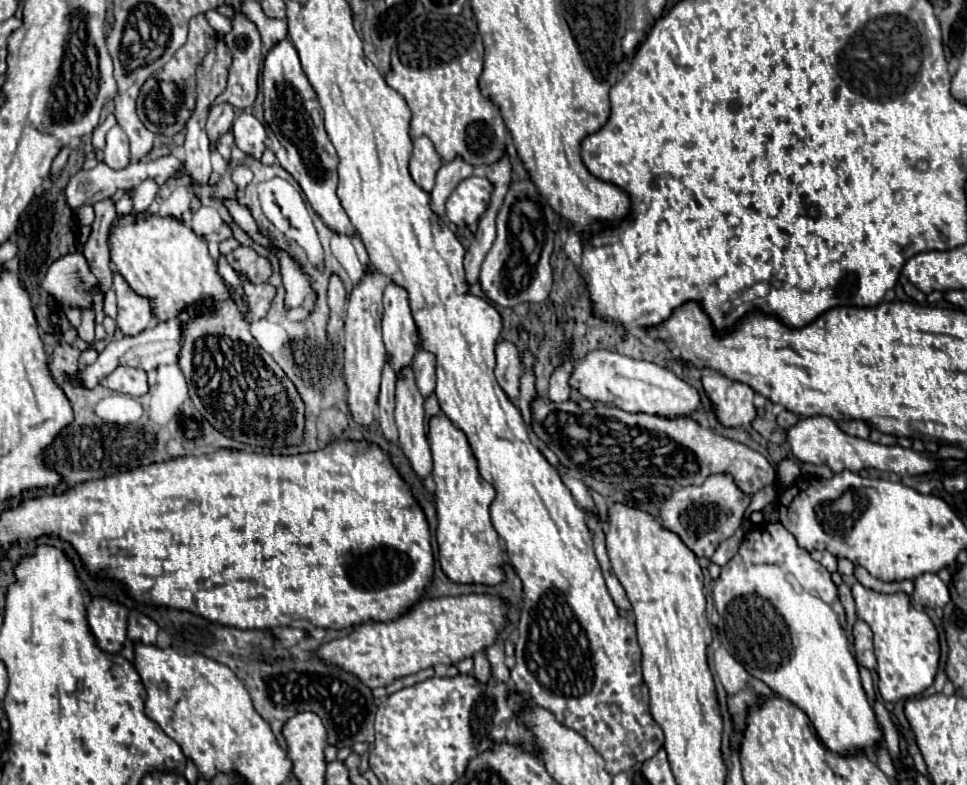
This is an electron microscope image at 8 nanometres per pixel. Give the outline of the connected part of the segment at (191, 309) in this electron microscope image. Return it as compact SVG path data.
M204 297L202 301L194 303L194 305L188 305L186 309L182 309L174 319L168 319L168 321L158 321L154 327L148 327L144 329L142 333L133 336L123 336L119 331L113 334L108 334L105 340L108 340L106 349L98 355L98 361L90 367L84 367L82 369L82 375L80 375L80 383L88 389L92 389L94 385L100 383L100 379L108 377L116 367L120 365L126 365L126 367L136 367L136 369L142 369L142 371L152 371L156 369L158 365L170 365L170 363L176 363L178 361L178 353L180 353L180 347L182 347L182 329L194 319L194 317L200 317L200 315L206 315L206 313L212 313L218 309L218 303Z

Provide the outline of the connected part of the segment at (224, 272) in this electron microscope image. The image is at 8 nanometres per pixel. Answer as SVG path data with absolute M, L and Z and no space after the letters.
M220 255L220 259L218 259L218 263L216 263L216 267L218 267L218 275L224 279L224 281L228 281L228 283L234 283L234 287L236 287L236 291L242 295L242 287L240 287L240 279L238 279L238 275L236 275L236 271L228 265L228 261L226 261L226 255Z

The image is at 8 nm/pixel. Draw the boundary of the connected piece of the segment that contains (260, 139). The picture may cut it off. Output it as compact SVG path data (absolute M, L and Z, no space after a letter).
M238 111L234 125L232 125L232 133L236 137L236 145L240 147L240 151L244 151L248 157L254 157L254 159L262 157L266 149L264 145L266 129L252 113Z

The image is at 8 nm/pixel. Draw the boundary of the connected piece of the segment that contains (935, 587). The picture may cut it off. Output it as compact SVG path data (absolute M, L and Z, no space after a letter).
M924 573L914 581L914 593L912 593L912 603L916 607L944 607L950 601L948 587L940 581L936 573Z

